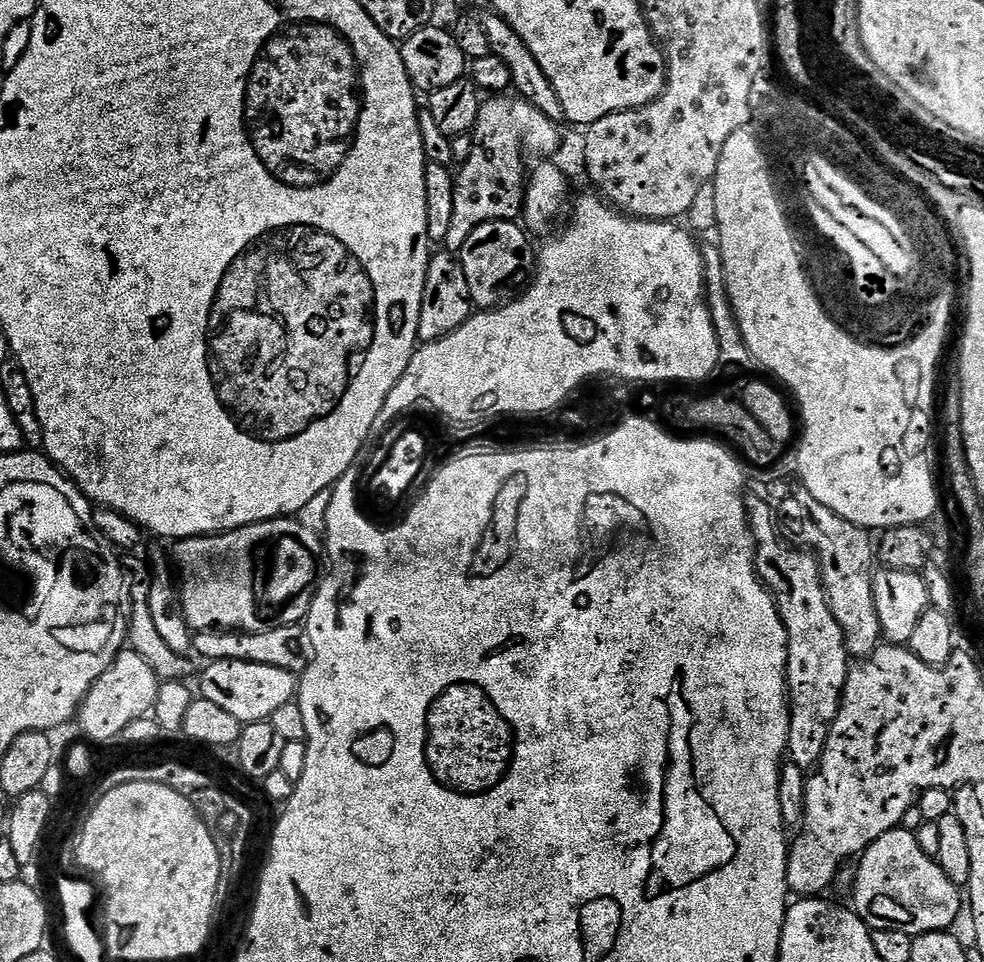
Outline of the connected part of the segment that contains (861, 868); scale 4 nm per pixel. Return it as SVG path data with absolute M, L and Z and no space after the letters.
M903 826L890 830L886 834L882 834L882 838L878 838L878 842L874 842L868 847L865 852L859 857L858 863L860 865L854 868L854 879L850 889L850 895L852 895L852 901L850 901L851 907L854 909L857 916L862 918L862 922L868 925L873 932L878 930L902 930L906 934L913 936L921 936L927 932L942 932L951 929L952 923L960 916L960 908L962 912L962 892L961 889L954 882L950 882L950 878L946 878L946 874L940 869L940 865L936 863L935 859L927 857L922 852L921 846L918 844L918 838L915 832L906 830Z

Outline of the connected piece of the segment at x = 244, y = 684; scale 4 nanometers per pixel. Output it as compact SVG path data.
M213 660L203 667L199 695L234 714L241 725L271 721L281 706L293 703L298 696L297 673L278 670L278 666L262 666L245 660Z

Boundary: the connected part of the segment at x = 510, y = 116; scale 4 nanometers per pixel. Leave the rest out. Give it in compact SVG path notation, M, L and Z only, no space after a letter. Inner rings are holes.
M496 94L485 99L478 110L476 127L472 129L470 135L473 140L473 149L470 158L459 165L454 179L454 215L450 217L450 234L446 234L443 247L447 251L456 254L460 247L486 222L495 220L521 219L524 210L524 189L526 181L530 175L529 165L524 165L524 152L541 152L541 157L552 158L552 155L560 148L560 127L557 121L546 118L540 110L534 110L530 102L520 99L515 94Z

